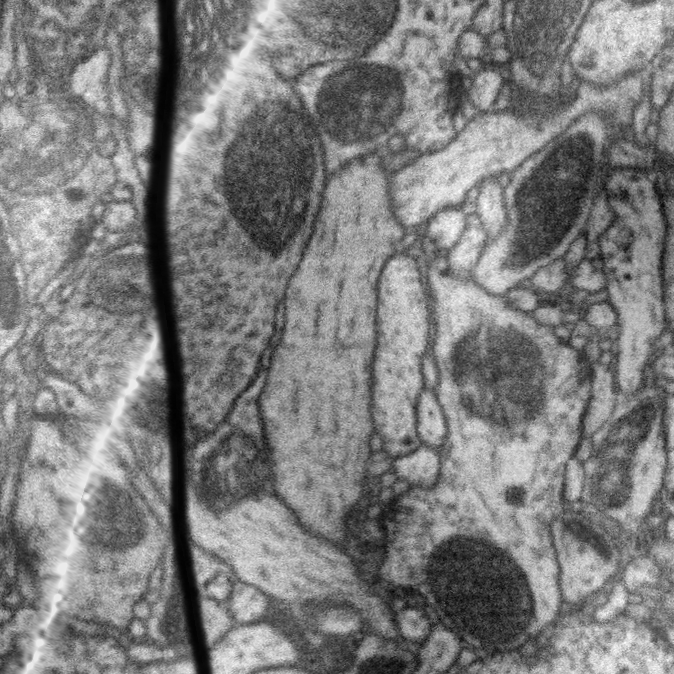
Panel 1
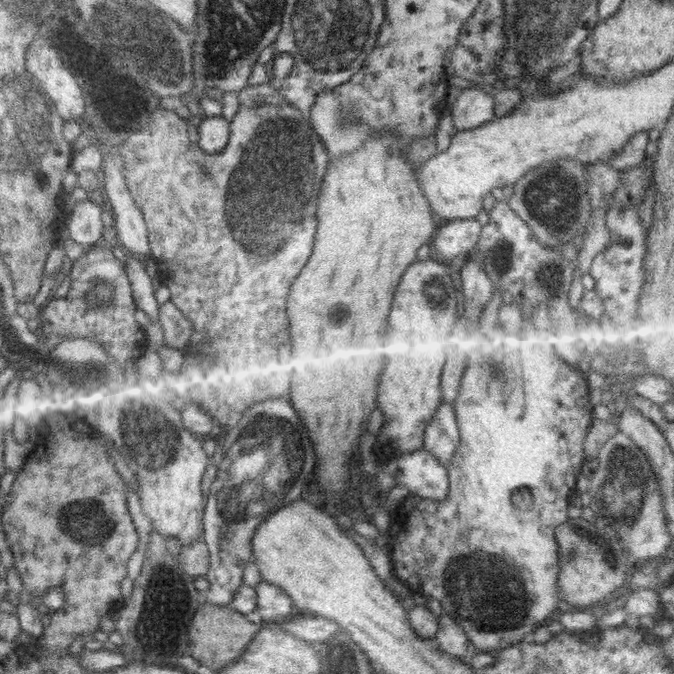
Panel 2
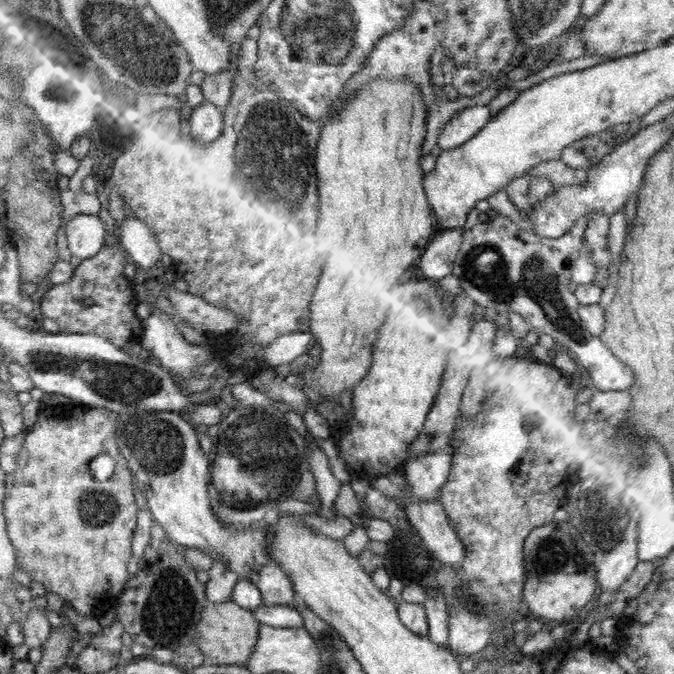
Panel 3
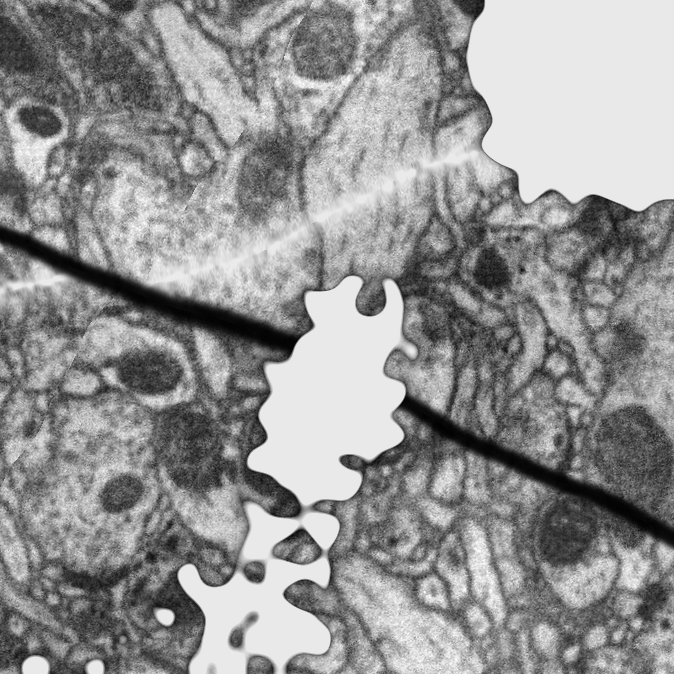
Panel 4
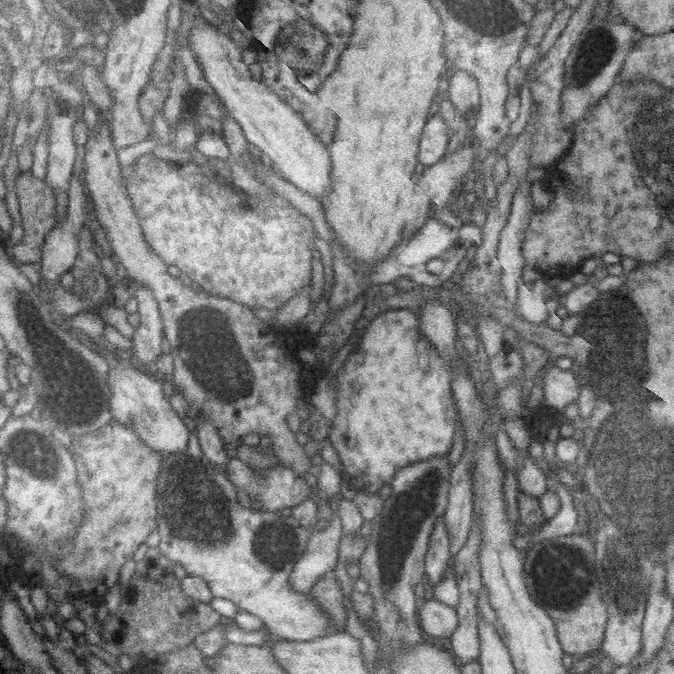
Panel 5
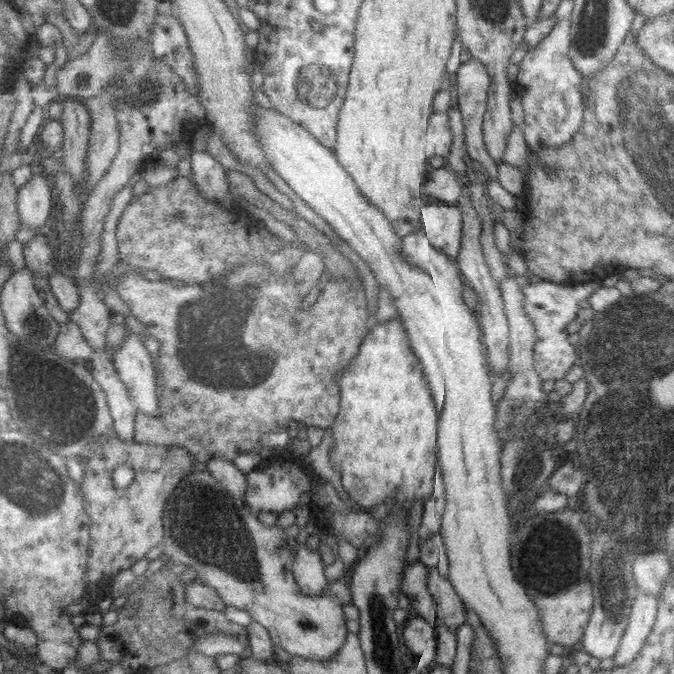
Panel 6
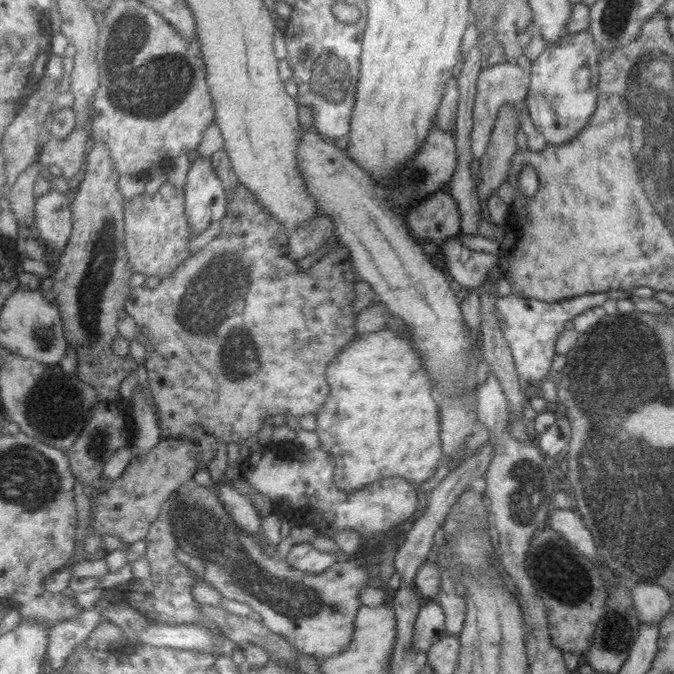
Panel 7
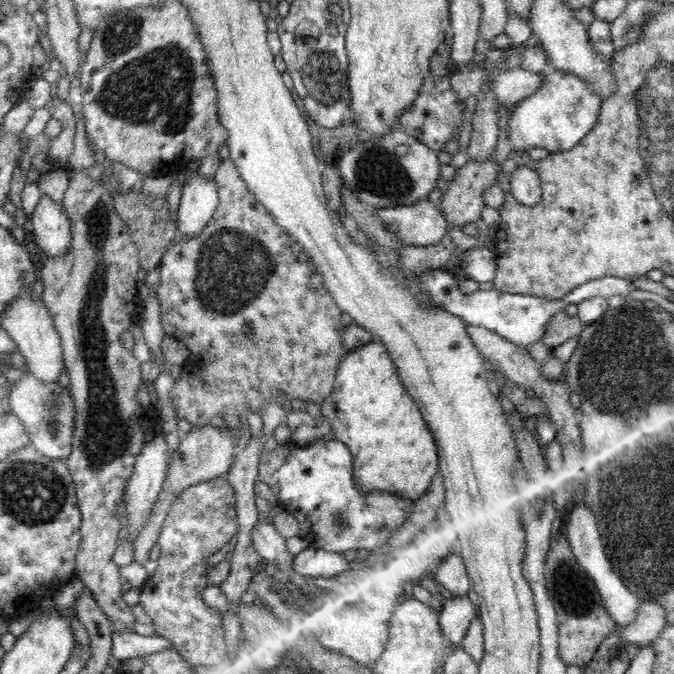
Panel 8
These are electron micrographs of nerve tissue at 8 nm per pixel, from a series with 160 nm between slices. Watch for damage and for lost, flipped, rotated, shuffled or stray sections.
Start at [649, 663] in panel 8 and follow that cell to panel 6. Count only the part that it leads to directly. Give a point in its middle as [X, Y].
[643, 614]

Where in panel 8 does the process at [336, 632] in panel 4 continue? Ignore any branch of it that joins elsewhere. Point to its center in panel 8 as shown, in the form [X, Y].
[418, 647]

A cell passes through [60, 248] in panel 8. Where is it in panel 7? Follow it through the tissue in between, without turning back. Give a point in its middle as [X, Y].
[55, 219]

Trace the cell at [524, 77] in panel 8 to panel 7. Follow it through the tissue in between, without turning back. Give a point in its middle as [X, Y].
[504, 82]

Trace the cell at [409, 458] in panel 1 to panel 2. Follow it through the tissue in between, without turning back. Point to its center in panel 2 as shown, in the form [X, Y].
[423, 473]

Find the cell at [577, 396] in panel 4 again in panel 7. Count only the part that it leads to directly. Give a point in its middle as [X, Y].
[531, 326]

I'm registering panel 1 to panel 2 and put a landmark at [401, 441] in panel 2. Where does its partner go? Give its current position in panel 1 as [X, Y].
[389, 452]

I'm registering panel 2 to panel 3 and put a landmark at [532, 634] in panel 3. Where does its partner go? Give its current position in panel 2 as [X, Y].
[557, 632]

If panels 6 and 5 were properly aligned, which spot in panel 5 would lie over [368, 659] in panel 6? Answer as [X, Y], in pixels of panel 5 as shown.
[386, 641]

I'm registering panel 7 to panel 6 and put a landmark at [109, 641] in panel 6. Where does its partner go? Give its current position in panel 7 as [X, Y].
[88, 610]

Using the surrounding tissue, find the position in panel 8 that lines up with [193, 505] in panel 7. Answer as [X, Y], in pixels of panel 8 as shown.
[202, 507]

